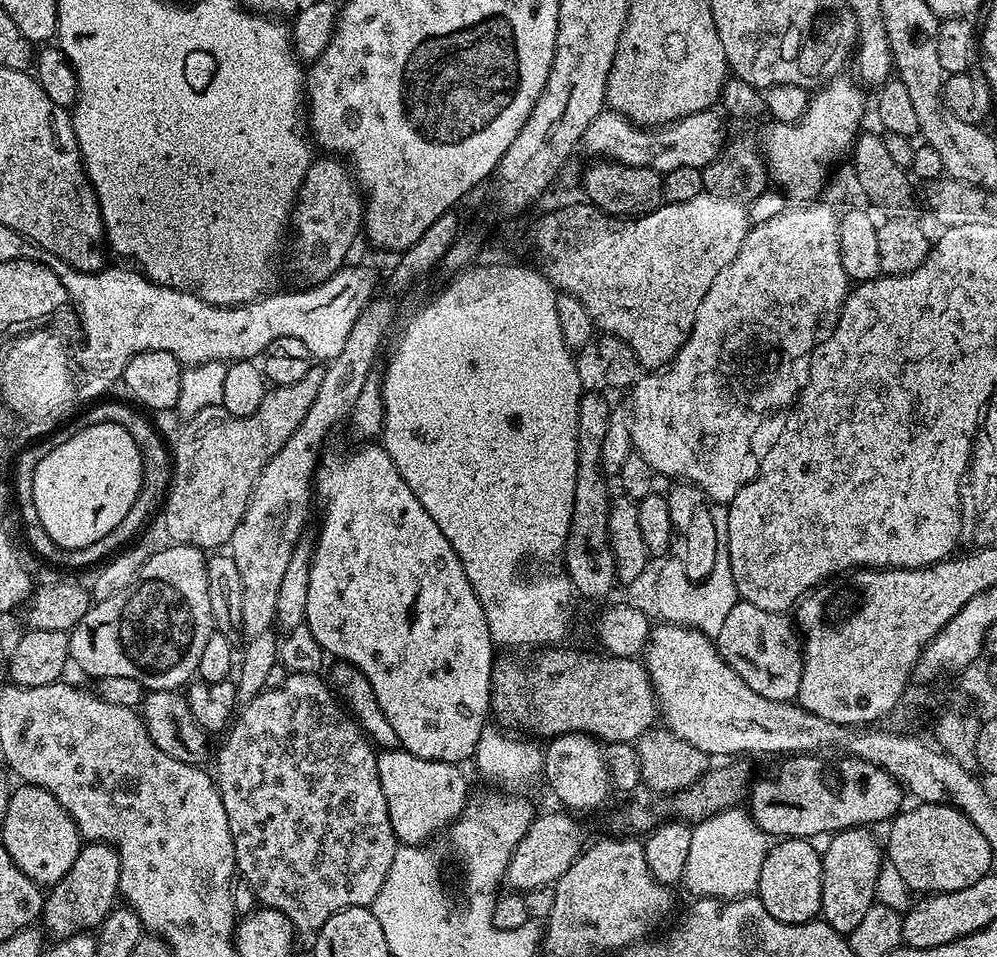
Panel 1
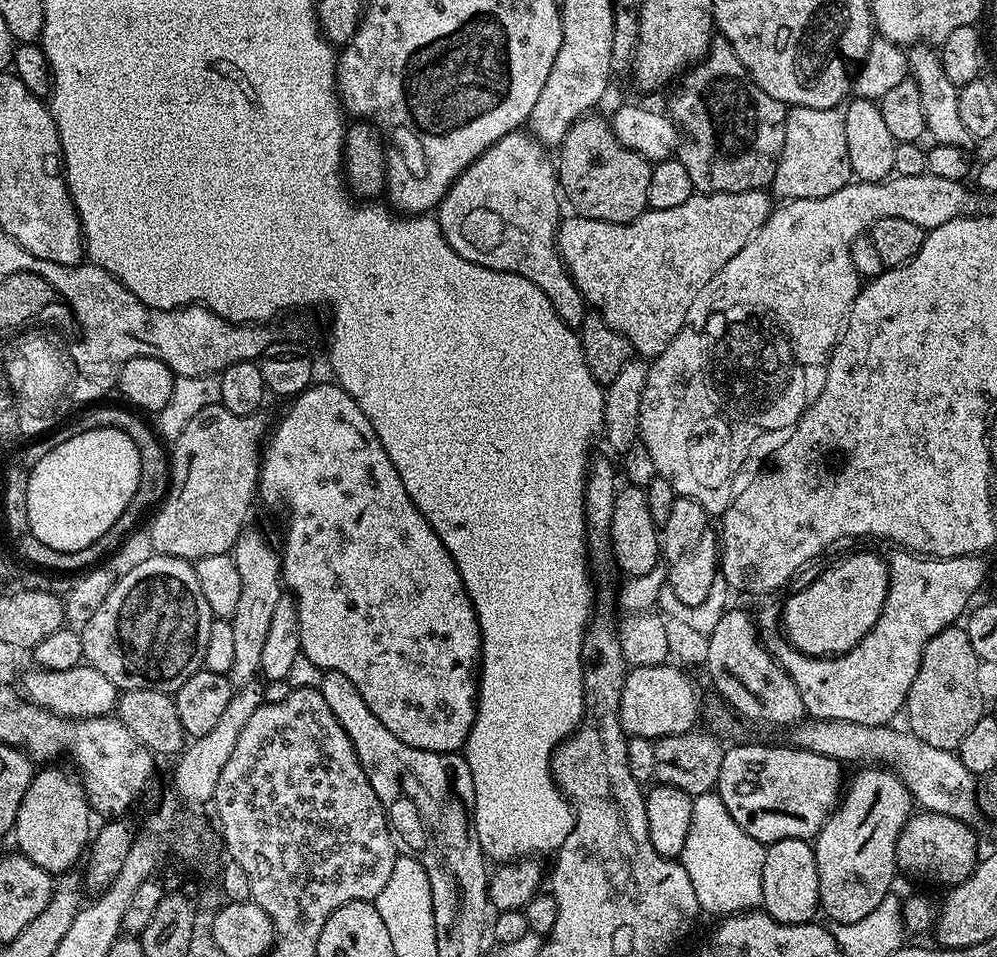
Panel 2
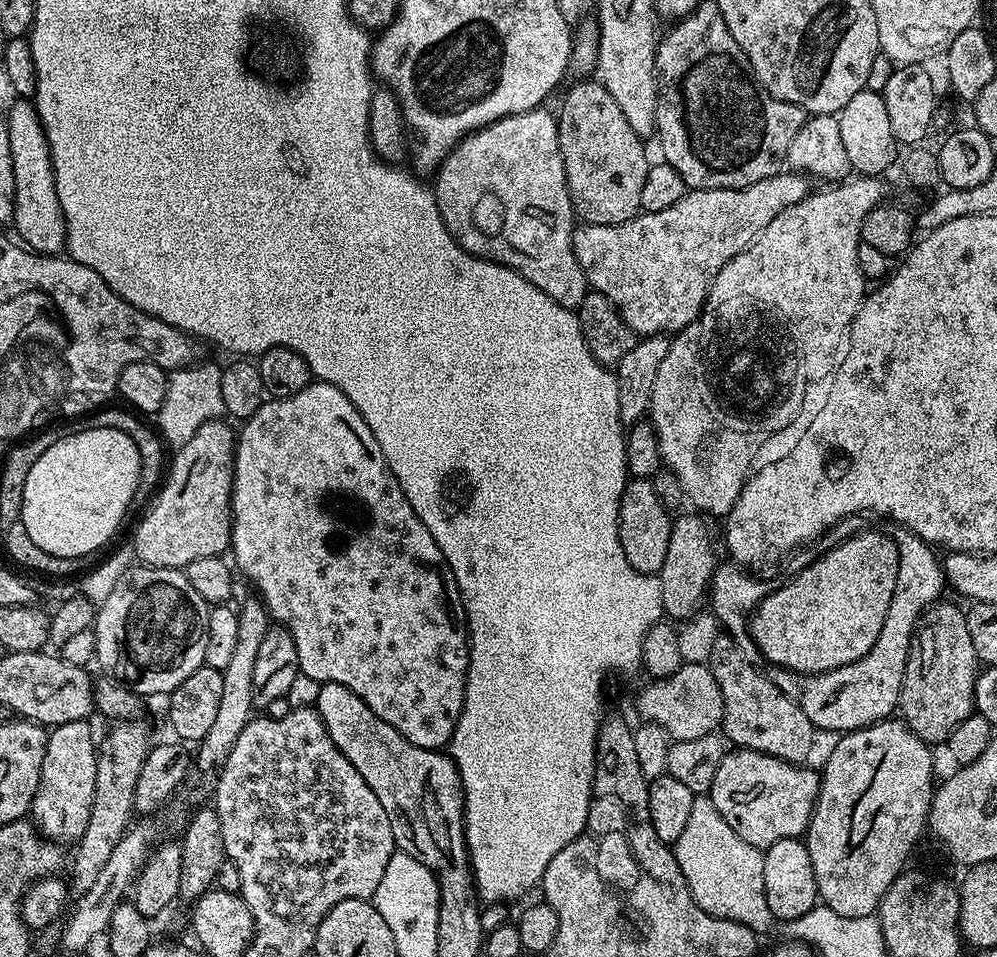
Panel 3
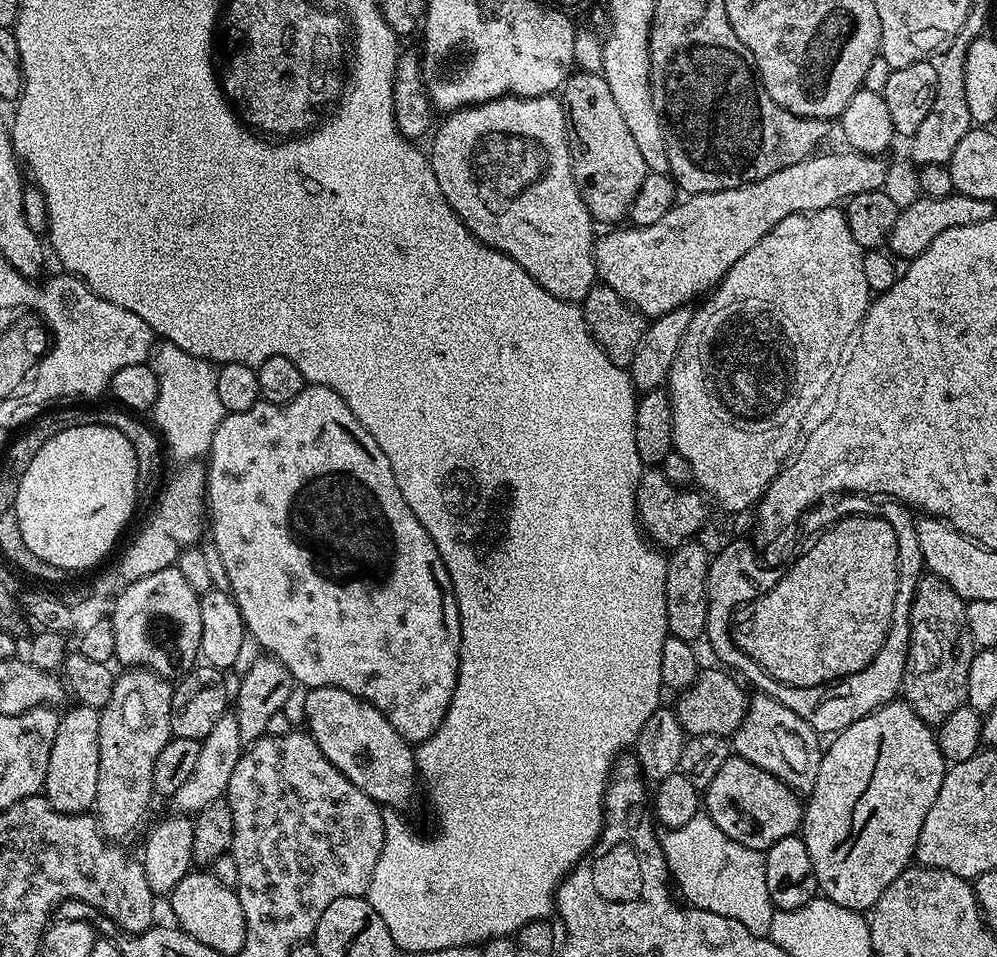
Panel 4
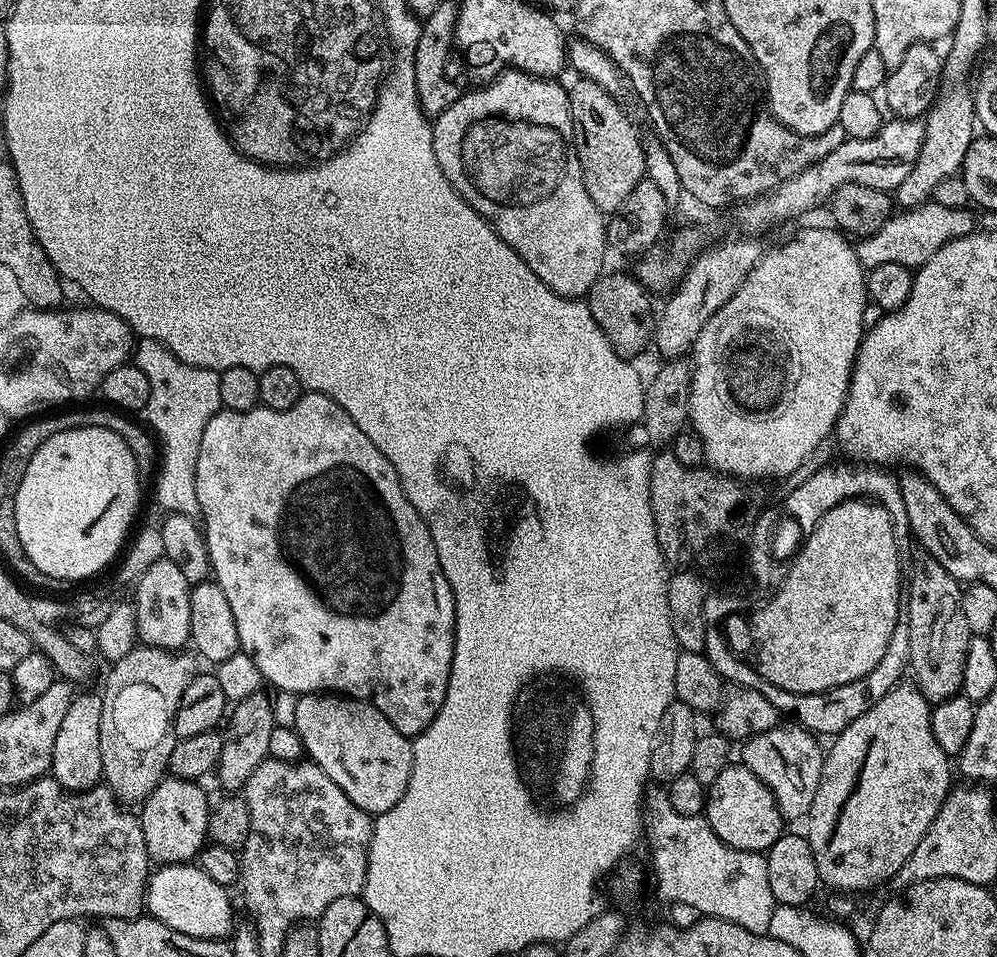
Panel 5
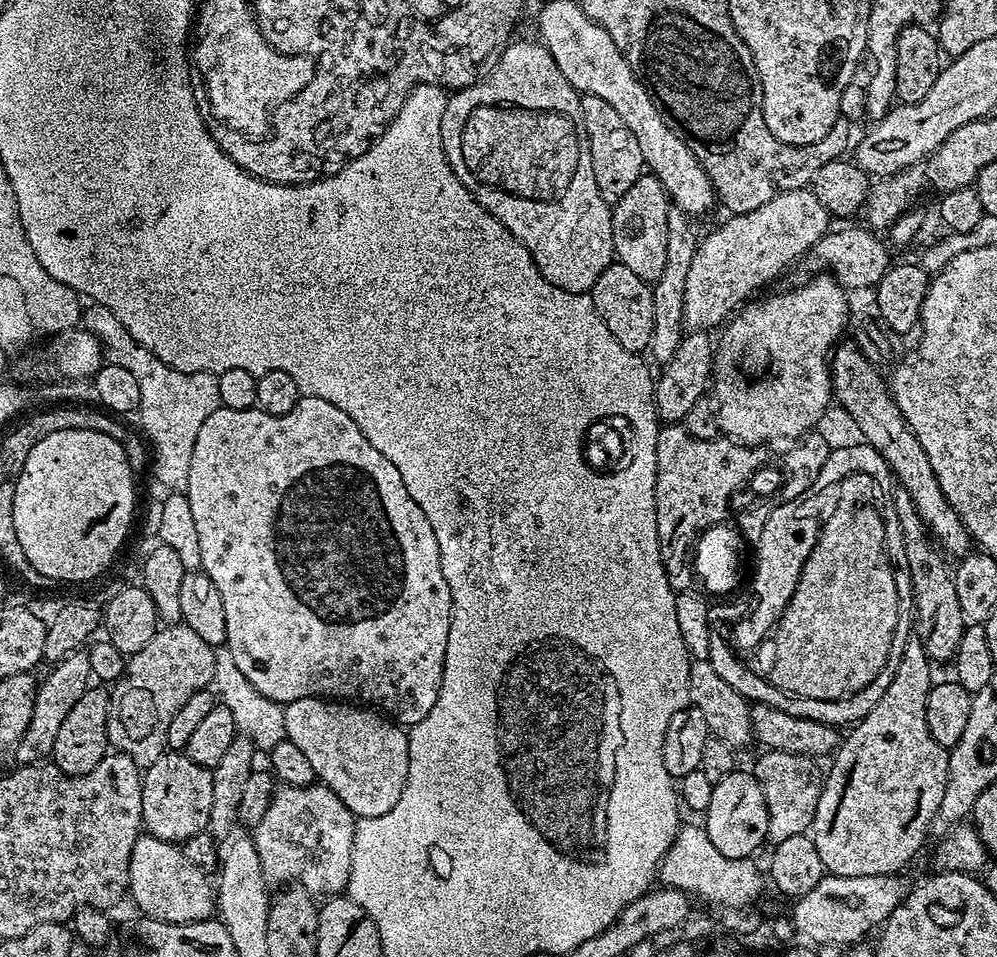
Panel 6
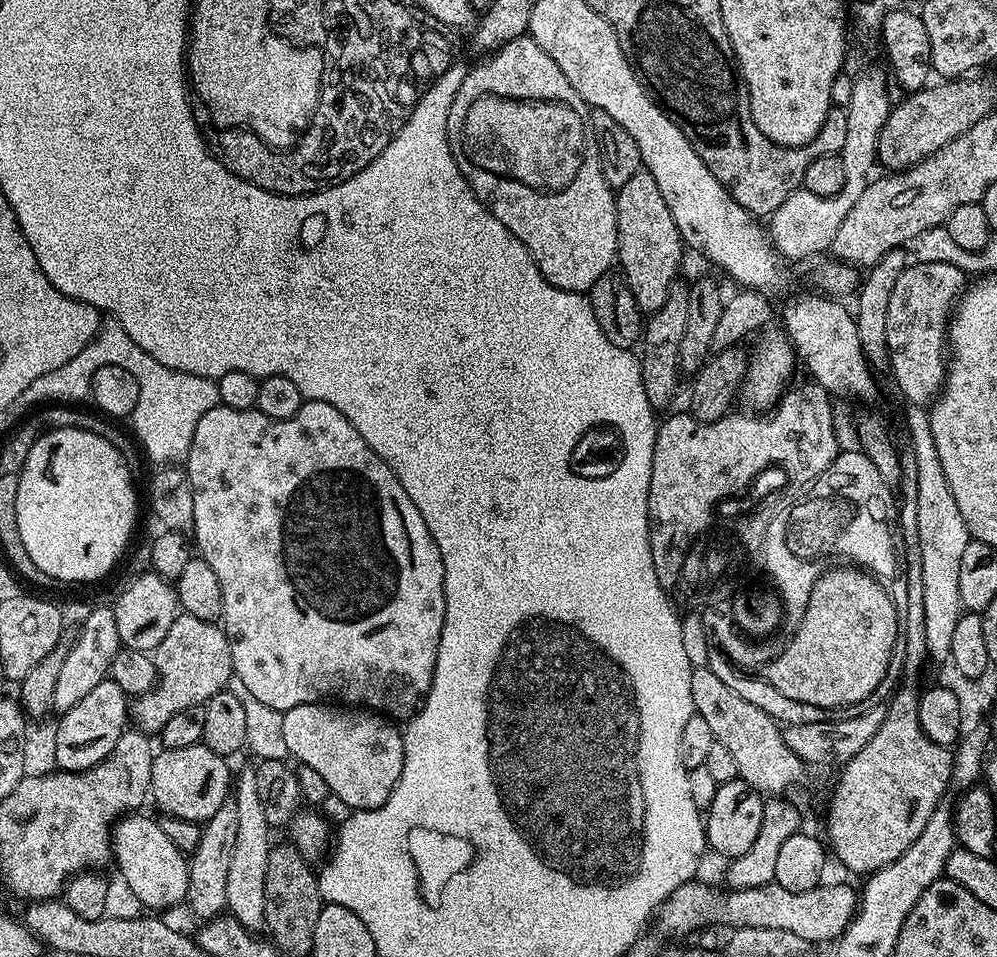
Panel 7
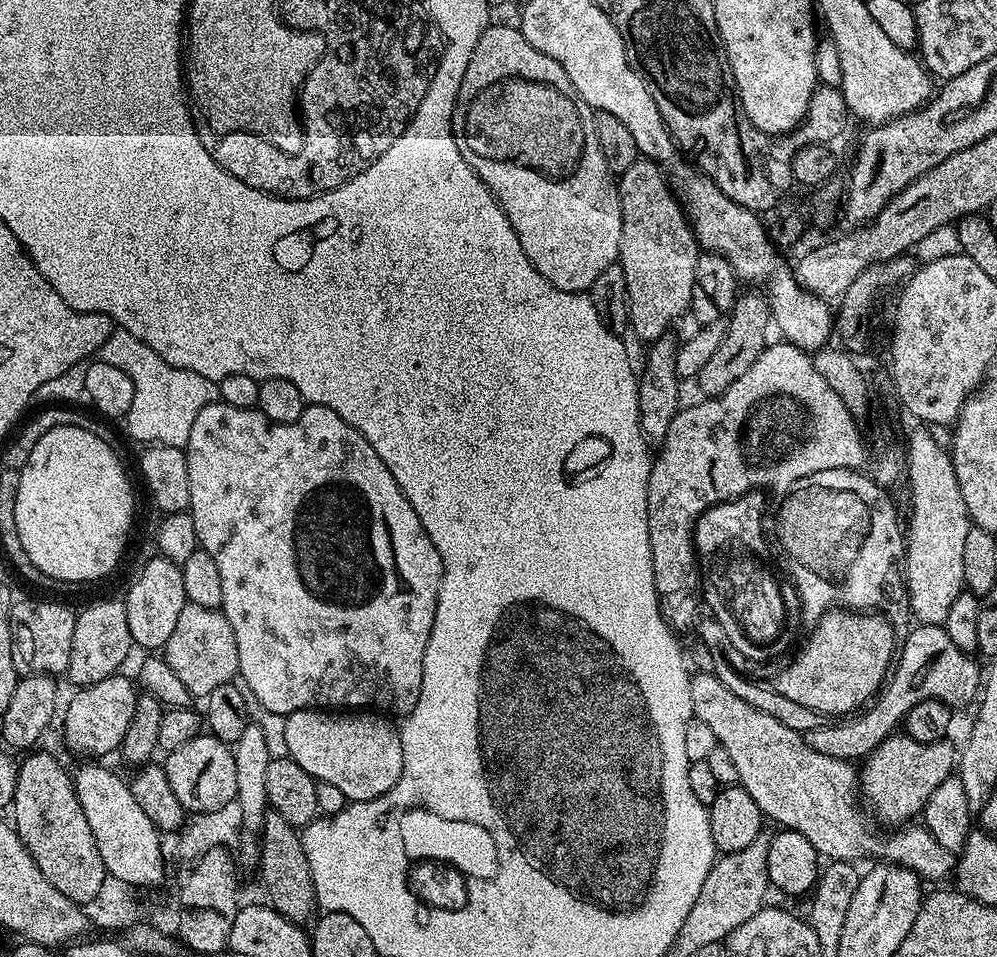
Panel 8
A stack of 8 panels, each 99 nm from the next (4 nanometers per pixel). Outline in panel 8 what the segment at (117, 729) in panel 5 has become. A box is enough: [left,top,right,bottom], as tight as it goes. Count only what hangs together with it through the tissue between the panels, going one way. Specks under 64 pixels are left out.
[162,603,240,698]

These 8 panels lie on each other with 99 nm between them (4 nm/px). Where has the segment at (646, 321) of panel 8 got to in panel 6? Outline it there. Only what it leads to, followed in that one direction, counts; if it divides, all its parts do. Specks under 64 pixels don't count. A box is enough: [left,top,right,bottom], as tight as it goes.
[612,174,669,282]

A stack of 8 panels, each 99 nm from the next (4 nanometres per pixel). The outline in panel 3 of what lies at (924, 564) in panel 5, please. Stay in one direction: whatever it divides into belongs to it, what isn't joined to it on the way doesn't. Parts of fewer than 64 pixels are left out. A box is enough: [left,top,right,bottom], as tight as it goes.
[898,603,980,746]

